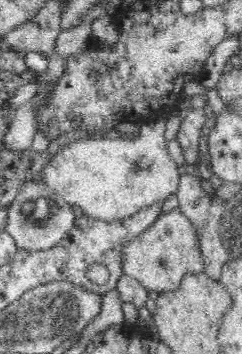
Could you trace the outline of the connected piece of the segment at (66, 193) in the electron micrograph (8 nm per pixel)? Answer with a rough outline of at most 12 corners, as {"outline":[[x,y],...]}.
{"outline":[[162,119],[64,145],[32,182],[102,221],[176,194]]}

